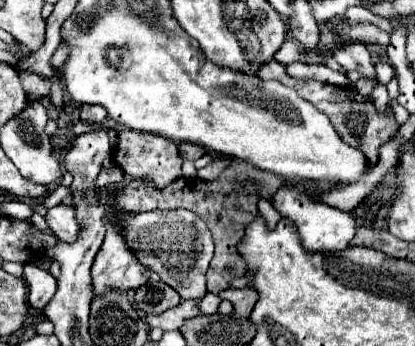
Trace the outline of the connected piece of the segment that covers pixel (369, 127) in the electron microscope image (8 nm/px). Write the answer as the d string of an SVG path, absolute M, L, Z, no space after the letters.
M270 60L266 64L262 64L256 72L256 76L260 76L262 80L280 80L282 84L286 86L292 86L296 88L296 92L310 104L314 104L320 112L324 112L332 126L338 130L340 138L358 148L364 156L366 156L366 162L370 166L374 166L378 162L378 148L390 138L396 134L396 120L392 120L392 116L380 116L376 114L376 110L372 108L372 102L364 96L360 96L356 90L342 90L338 86L332 86L332 84L320 84L316 80L296 80L296 78L290 78L284 74L284 66L278 64L276 60Z

